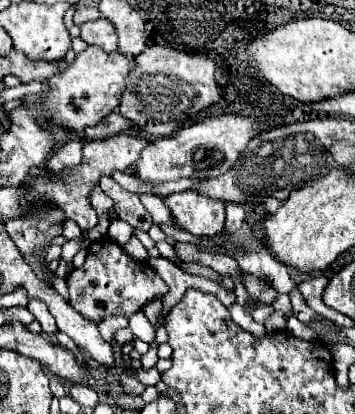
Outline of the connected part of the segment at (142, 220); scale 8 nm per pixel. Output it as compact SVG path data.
M104 176L100 180L100 188L114 200L114 208L116 208L120 220L126 220L128 224L132 224L138 230L146 230L146 232L150 230L152 218L150 218L148 210L144 208L144 204L140 202L138 194L132 194L128 190L124 190L110 176Z

